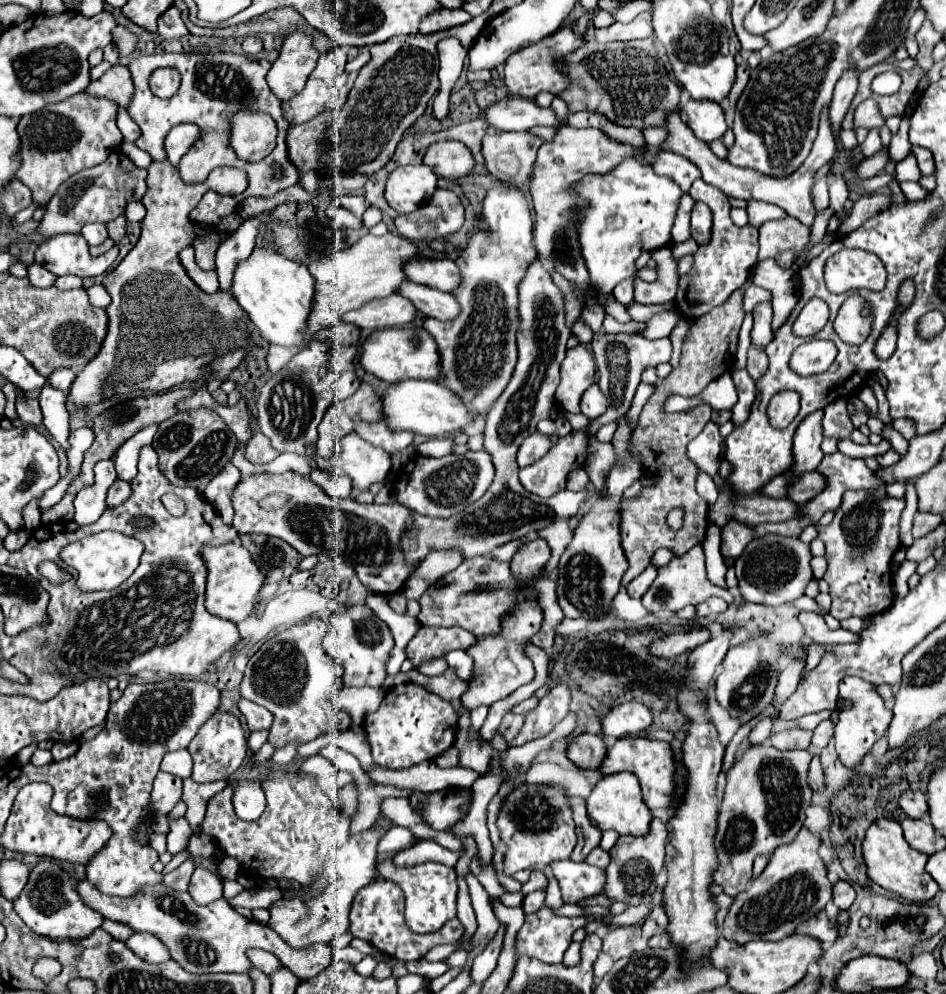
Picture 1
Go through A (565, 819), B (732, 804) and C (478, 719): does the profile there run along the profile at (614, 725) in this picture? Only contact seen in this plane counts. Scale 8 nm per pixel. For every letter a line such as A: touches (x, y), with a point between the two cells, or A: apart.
A: apart
B: apart
C: apart

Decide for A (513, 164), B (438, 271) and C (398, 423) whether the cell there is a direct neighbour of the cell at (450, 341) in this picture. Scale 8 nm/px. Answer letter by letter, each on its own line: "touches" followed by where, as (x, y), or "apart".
A: touches (509, 184)
B: touches (459, 276)
C: touches (458, 398)

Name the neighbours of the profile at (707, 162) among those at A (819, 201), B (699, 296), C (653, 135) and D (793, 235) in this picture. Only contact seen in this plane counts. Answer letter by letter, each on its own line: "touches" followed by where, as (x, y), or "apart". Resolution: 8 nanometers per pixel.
A: touches (811, 196)
B: touches (715, 187)
C: touches (667, 136)
D: touches (799, 221)

